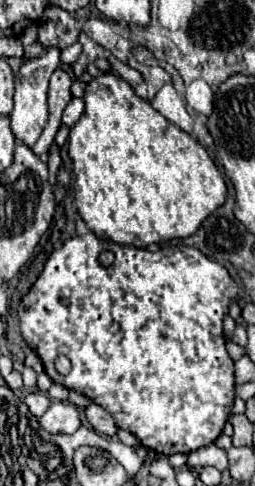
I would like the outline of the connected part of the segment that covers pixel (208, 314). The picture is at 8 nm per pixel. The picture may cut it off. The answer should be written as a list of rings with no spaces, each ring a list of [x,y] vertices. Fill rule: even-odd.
[[[87,232],[85,236],[69,238],[45,262],[43,272],[39,274],[37,282],[31,286],[29,294],[23,298],[23,302],[19,306],[21,334],[23,334],[25,342],[39,354],[39,358],[41,358],[41,362],[45,366],[45,372],[53,382],[63,384],[65,388],[75,390],[75,392],[87,396],[89,400],[93,400],[95,404],[99,404],[101,408],[105,408],[113,416],[115,424],[121,430],[129,430],[133,436],[137,436],[139,442],[145,448],[151,448],[151,450],[155,450],[159,454],[165,454],[165,456],[177,454],[177,452],[189,454],[189,452],[193,452],[197,448],[211,446],[219,438],[219,434],[223,432],[223,426],[225,426],[225,422],[227,422],[227,418],[231,414],[231,408],[233,408],[235,378],[233,378],[233,360],[229,358],[229,354],[225,350],[223,316],[229,312],[229,304],[237,298],[237,294],[239,294],[239,288],[233,282],[233,278],[229,276],[229,272],[221,264],[209,260],[197,248],[183,246],[183,244],[179,244],[179,246],[161,246],[157,250],[147,250],[147,248],[137,248],[137,246],[119,246],[119,244],[115,244],[111,240],[97,238],[93,232]],[[101,250],[111,250],[115,254],[113,266],[103,268],[97,262],[97,252],[101,252]],[[59,354],[65,354],[71,360],[73,368],[71,368],[71,372],[67,376],[61,376],[53,368],[53,360]]]

